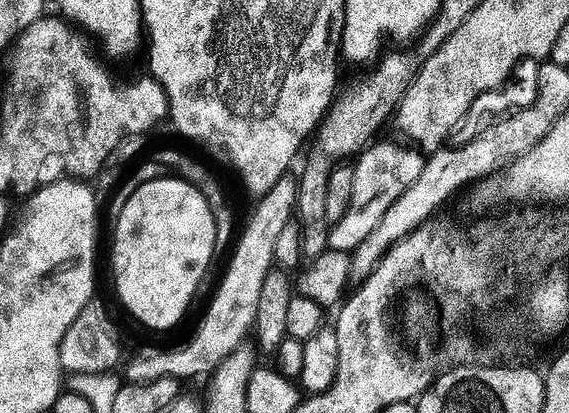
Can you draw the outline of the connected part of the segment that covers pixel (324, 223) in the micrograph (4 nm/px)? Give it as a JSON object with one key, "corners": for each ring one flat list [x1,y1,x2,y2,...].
{"corners":[[402,55,381,63,377,64,378,71,364,76,359,83,352,84,347,95,337,96,336,105,327,111,307,150,306,163,299,176,297,205,297,214,303,226,302,251,304,255,307,254,307,258,318,258,329,248,330,224,326,215,326,199,337,165,348,157,352,159,360,155,375,142,374,134,389,119,391,122,420,66,419,60,405,59]]}

